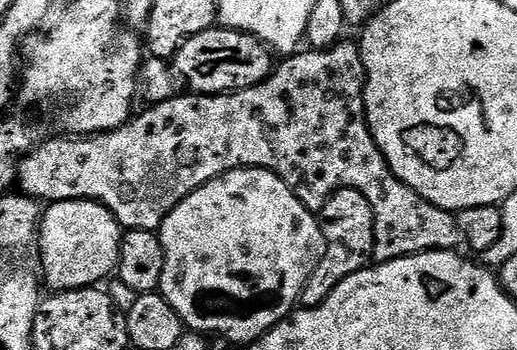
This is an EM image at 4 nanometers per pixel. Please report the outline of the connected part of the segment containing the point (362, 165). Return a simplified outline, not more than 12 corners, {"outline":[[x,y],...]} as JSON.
{"outline":[[359,42],[226,95],[48,139],[18,187],[159,232],[187,195],[273,171],[313,213],[349,187],[372,259],[456,251],[390,169]]}

